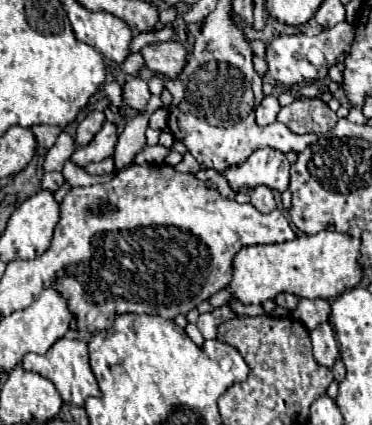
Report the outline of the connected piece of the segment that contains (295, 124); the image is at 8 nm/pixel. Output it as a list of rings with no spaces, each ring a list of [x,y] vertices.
[[[295,99],[291,105],[283,107],[277,115],[277,121],[287,125],[293,133],[315,133],[327,135],[337,125],[337,115],[321,99]]]

